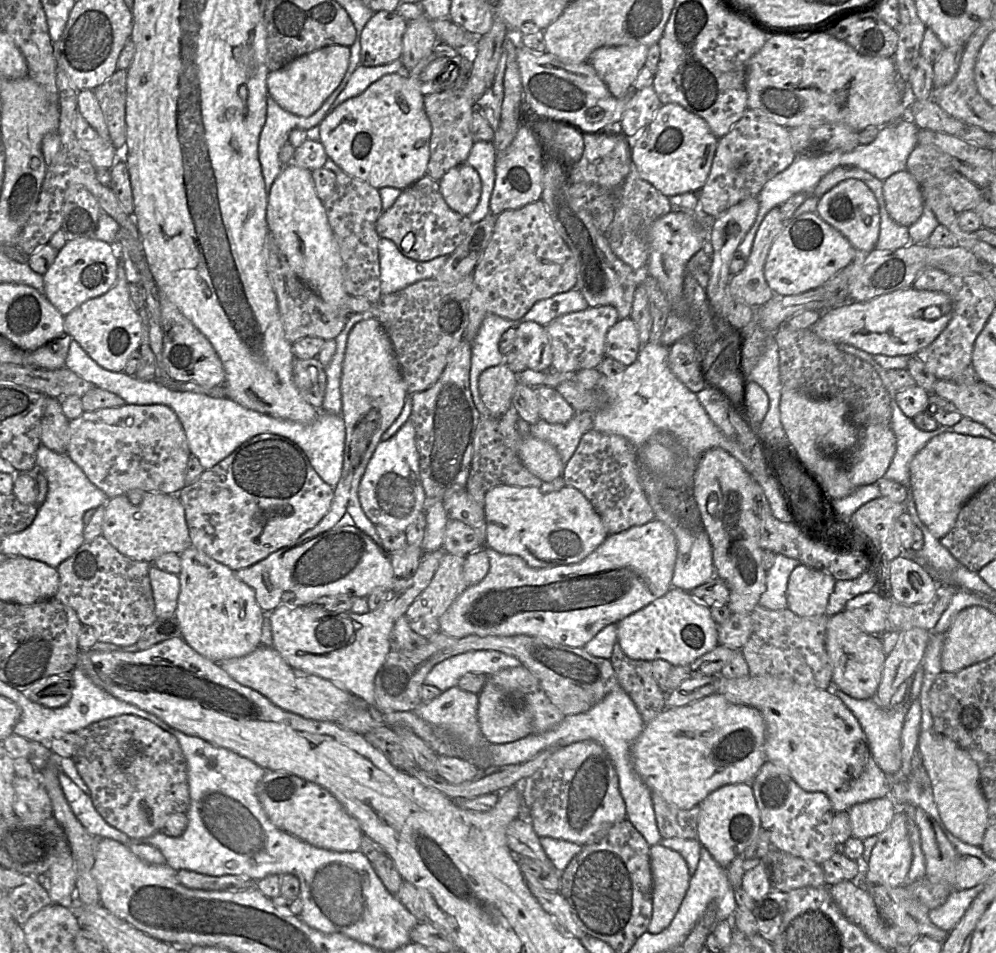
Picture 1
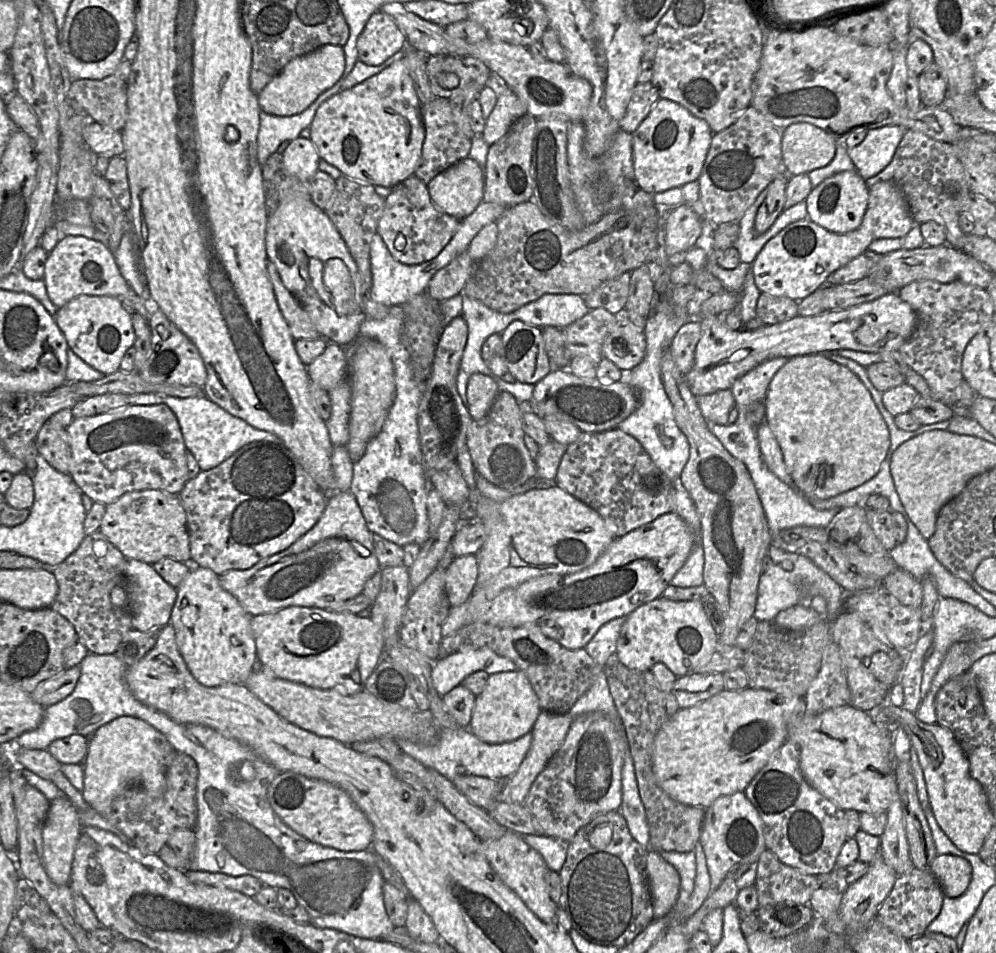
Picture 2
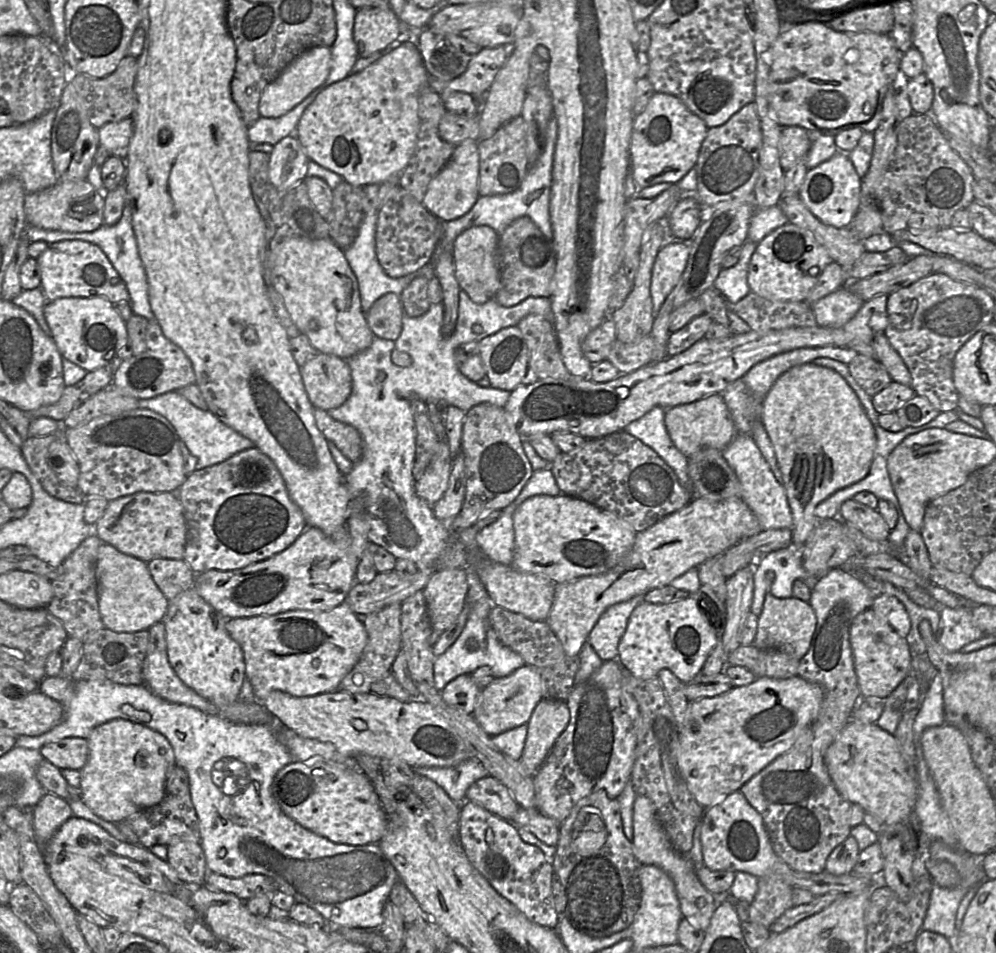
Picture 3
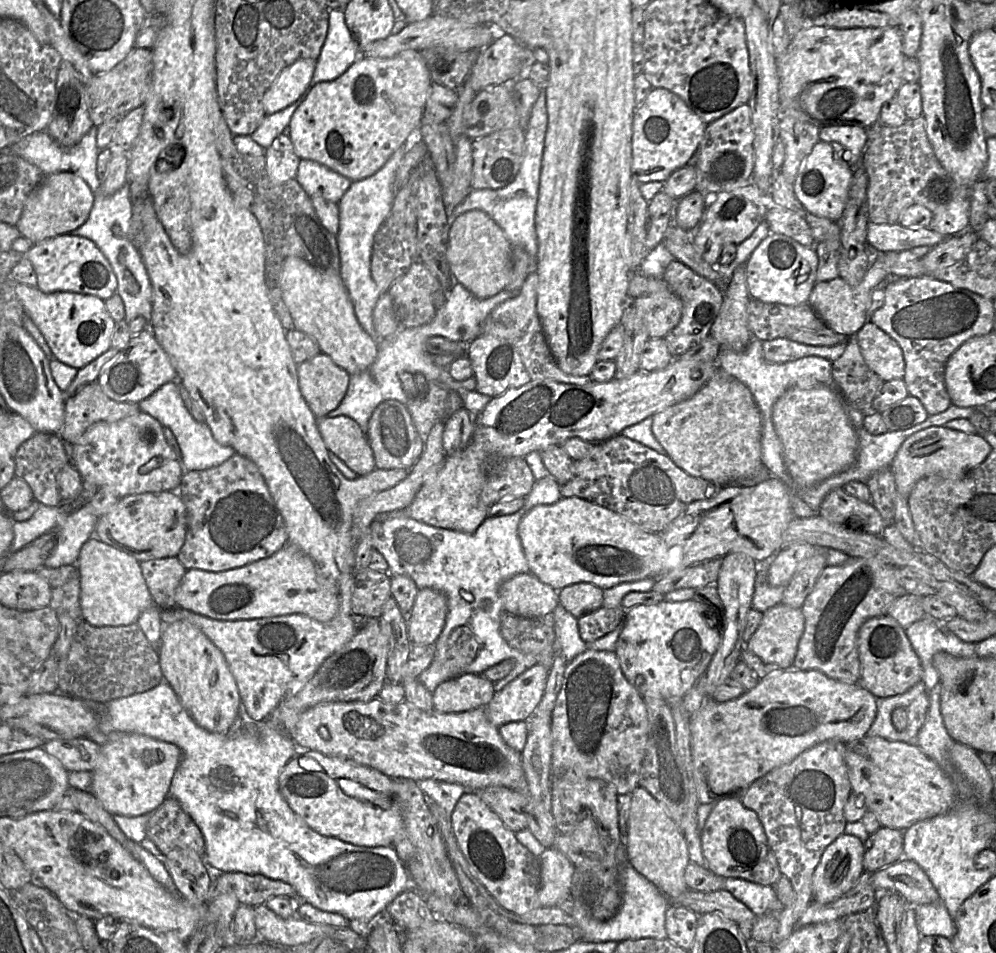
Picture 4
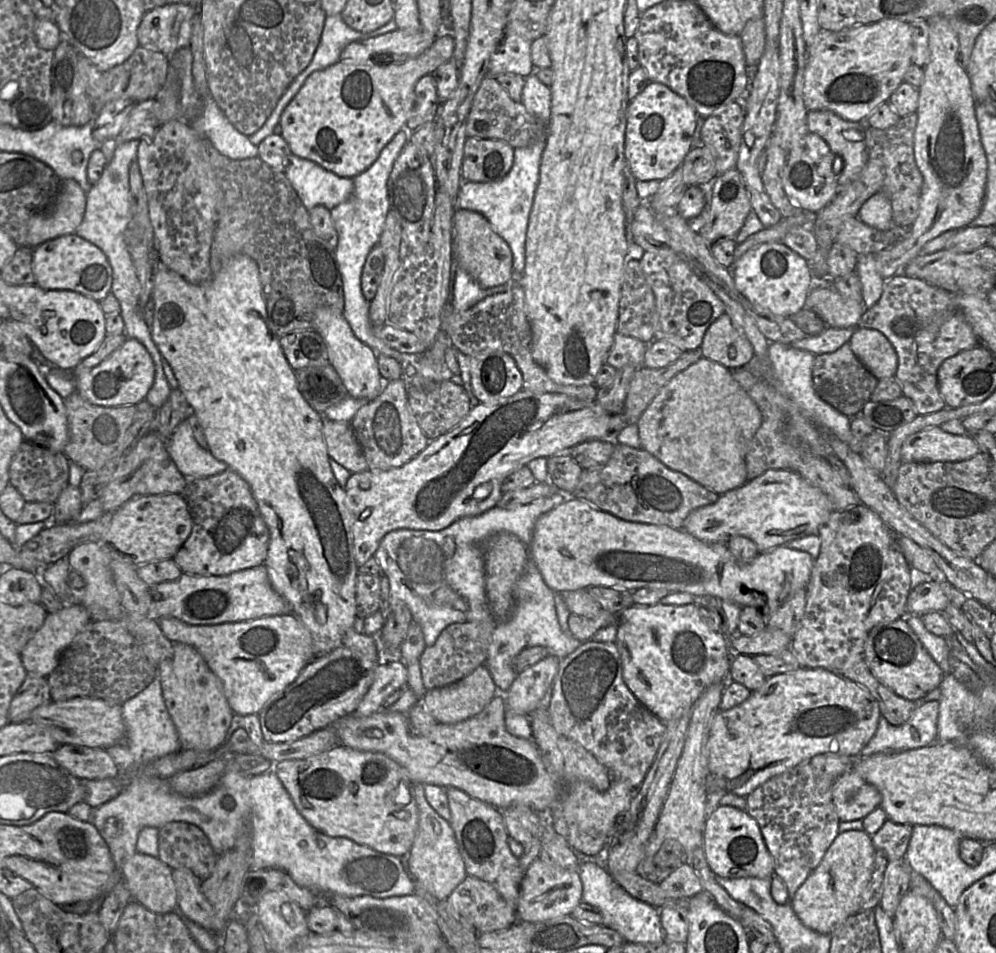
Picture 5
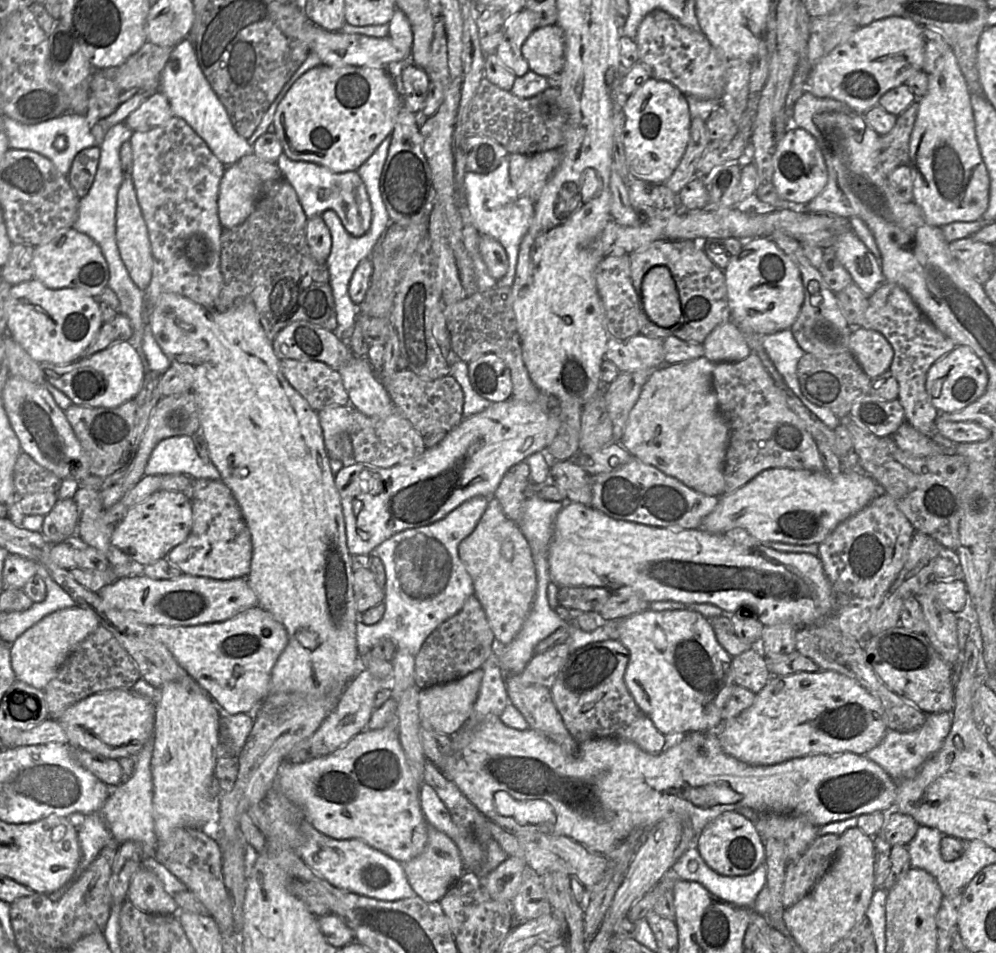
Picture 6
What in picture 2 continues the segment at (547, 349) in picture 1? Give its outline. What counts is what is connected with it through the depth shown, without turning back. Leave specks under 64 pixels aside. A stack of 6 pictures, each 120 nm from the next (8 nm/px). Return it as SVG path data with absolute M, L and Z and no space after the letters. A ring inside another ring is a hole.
M514 321L501 333L499 356L516 382L534 385L554 369L545 350L541 329L522 321Z

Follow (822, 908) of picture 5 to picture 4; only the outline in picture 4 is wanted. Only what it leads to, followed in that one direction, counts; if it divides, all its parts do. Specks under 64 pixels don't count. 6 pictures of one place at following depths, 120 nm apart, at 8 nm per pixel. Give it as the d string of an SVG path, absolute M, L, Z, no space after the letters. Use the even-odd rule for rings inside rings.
M843 833L829 844L812 876L812 899L829 903L847 892L864 872L864 842Z

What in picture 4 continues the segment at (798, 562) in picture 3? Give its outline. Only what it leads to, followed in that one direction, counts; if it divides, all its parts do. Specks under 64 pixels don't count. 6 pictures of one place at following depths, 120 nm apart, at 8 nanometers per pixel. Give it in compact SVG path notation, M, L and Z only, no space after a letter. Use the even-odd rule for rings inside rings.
M775 555L756 561L757 573L755 577L752 607L763 613L767 609L781 602L785 586L771 586L768 583L767 572Z

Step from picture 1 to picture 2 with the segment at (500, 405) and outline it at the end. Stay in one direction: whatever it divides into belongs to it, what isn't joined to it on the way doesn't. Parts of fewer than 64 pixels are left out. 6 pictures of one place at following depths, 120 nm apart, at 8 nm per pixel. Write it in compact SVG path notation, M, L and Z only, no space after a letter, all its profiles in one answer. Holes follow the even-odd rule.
M473 374L467 386L467 409L473 420L483 418L490 410L500 390L496 377Z

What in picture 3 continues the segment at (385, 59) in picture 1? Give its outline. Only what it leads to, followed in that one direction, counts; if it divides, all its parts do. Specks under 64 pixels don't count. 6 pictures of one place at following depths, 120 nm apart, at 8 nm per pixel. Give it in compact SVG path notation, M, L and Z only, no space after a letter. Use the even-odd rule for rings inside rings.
M390 7L357 9L353 26L353 39L359 57L366 58L383 50L399 35L400 20Z

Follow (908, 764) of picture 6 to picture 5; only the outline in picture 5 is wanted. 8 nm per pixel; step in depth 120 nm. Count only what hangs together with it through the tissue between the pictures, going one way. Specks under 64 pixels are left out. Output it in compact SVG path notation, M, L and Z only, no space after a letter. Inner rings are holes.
M932 700L917 705L910 718L901 725L891 725L881 716L876 732L859 757L916 749L935 743L938 712L939 703Z

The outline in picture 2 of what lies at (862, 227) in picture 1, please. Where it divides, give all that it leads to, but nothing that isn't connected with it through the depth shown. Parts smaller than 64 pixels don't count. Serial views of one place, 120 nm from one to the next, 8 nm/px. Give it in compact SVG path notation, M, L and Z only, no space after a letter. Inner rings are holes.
M842 171L812 188L806 198L808 219L834 233L848 233L862 223L868 207L870 188L858 171Z

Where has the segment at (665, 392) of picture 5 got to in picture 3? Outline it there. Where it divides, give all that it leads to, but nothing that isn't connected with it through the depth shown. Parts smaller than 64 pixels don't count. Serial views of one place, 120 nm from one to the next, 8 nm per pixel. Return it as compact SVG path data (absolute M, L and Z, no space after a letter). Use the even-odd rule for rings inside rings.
M711 394L692 403L666 409L664 421L673 444L687 458L703 448L722 451L738 434L721 394Z

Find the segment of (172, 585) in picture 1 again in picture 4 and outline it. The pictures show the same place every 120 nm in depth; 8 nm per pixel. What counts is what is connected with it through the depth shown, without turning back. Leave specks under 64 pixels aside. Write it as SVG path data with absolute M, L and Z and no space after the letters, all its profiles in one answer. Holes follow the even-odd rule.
M97 537L82 546L76 568L80 578L82 621L98 627L126 626L137 623L141 613L154 605L142 575L140 562Z

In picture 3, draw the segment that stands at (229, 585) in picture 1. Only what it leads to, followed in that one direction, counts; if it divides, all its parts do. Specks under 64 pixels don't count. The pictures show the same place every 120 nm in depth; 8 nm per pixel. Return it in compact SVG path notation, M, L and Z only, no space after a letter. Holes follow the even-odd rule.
M193 587L169 601L162 620L171 667L187 687L216 707L238 700L246 678L243 651L228 634L226 622L227 619L204 601Z

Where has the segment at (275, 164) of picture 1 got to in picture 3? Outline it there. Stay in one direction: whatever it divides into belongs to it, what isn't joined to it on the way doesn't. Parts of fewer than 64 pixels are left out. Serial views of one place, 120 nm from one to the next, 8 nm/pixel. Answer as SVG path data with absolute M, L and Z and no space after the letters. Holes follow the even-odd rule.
M322 85L316 88L301 103L283 116L277 118L265 118L260 116L248 129L248 138L251 145L264 143L275 145L281 139L289 136L292 130L296 130L299 120L306 108L323 89L324 86Z

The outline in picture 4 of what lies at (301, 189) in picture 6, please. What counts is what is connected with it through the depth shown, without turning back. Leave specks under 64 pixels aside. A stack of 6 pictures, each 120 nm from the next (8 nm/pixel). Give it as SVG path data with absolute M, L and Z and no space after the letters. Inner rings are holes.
M301 159L295 180L309 197L321 195L338 203L350 188L352 181L313 160Z

